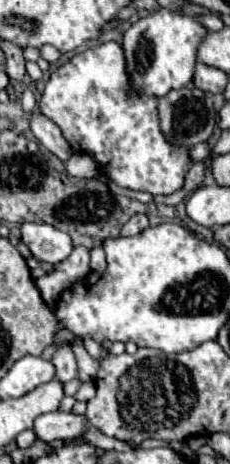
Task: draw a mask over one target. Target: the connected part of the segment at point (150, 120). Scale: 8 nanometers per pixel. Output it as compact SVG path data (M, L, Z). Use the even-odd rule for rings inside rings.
M107 41L75 55L73 59L63 63L55 73L51 73L49 81L45 83L39 109L43 115L47 115L59 125L73 153L91 155L99 165L99 169L115 185L133 191L147 191L151 195L171 195L183 187L185 175L193 163L189 157L191 147L169 145L169 141L165 141L157 115L159 97L145 97L143 93L139 95L131 95L131 93L133 89L129 85L129 75L125 69L125 53L117 41Z

